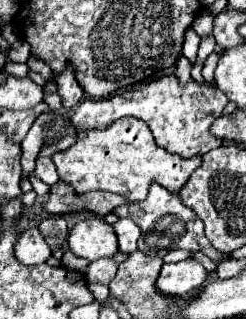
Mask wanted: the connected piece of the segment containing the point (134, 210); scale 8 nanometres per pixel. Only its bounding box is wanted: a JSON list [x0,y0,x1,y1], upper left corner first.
[113,183,229,263]

